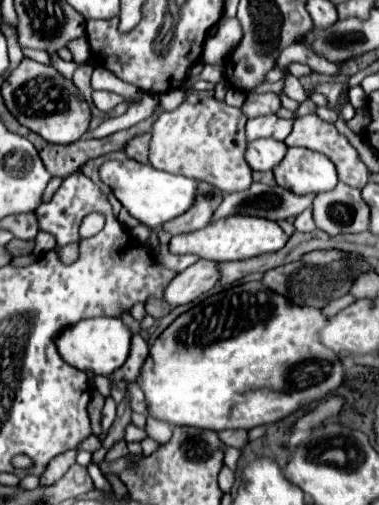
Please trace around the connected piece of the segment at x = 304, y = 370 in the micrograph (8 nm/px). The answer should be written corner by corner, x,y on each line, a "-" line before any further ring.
247,282
247,284
239,284
233,288
227,288
219,294
213,294
209,298
205,298
203,302
199,302
197,306
193,306
191,310
183,312
179,318
175,318
163,332
161,336
153,342
151,350
149,350
149,358
145,362
145,366
141,368
141,390
145,394
145,402
147,402
147,412
151,418
155,420
163,420
169,422
171,426
193,426
193,428
203,428
203,430
229,430
229,428
243,428
243,430
251,430
255,426
261,424
271,424
277,422
289,414
293,414
299,406
315,402
317,398
325,398
329,392
337,390
339,384
343,382
343,370
341,370
341,360
337,358
337,354
329,348
325,348
319,340
317,340
317,332
319,328
325,324
325,316
321,310
317,308
301,308
295,304
289,304
283,296
275,296
275,292
269,292
269,288
265,288
261,282

